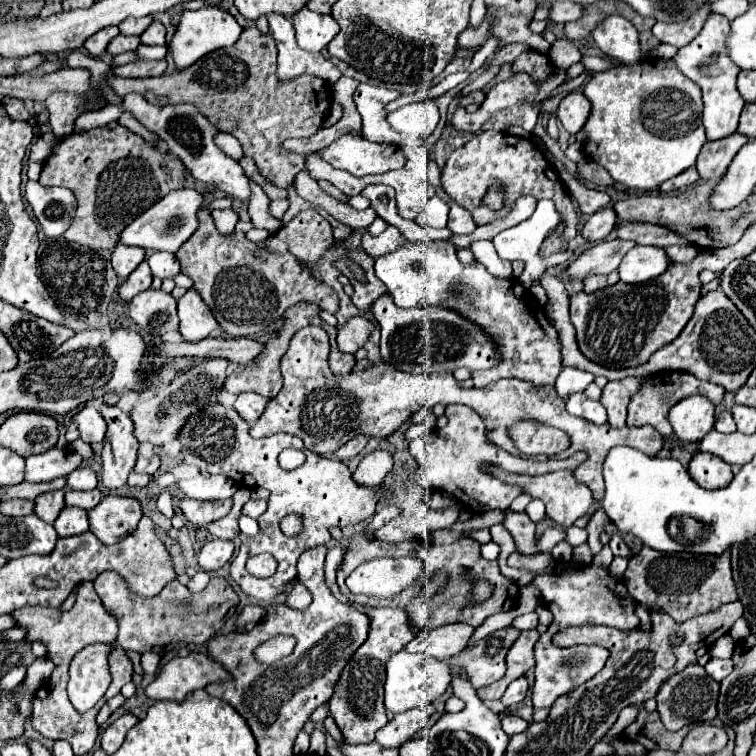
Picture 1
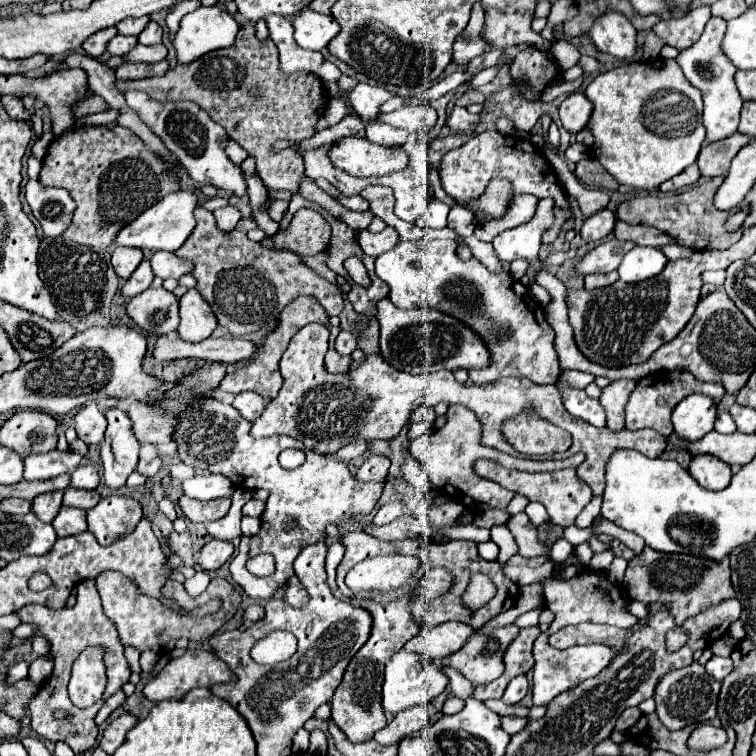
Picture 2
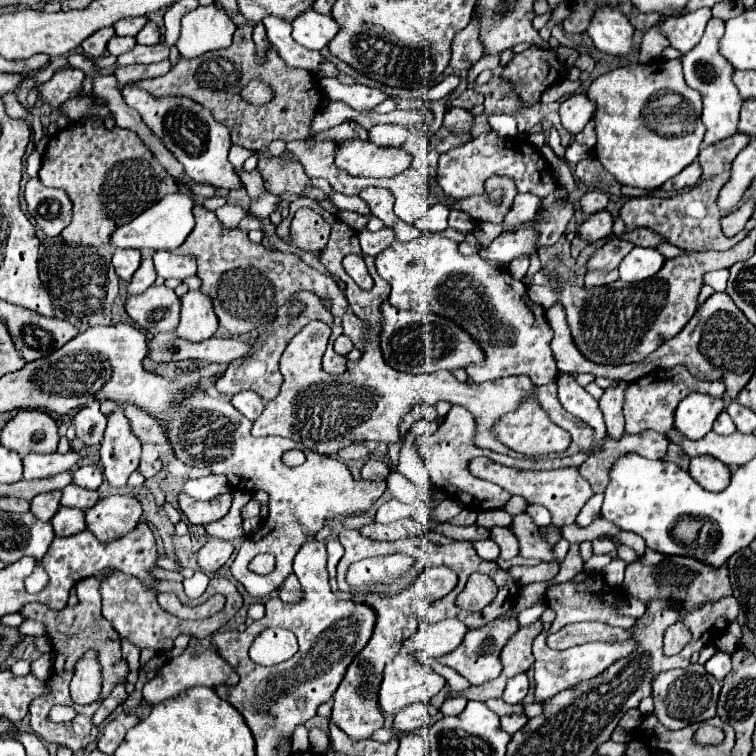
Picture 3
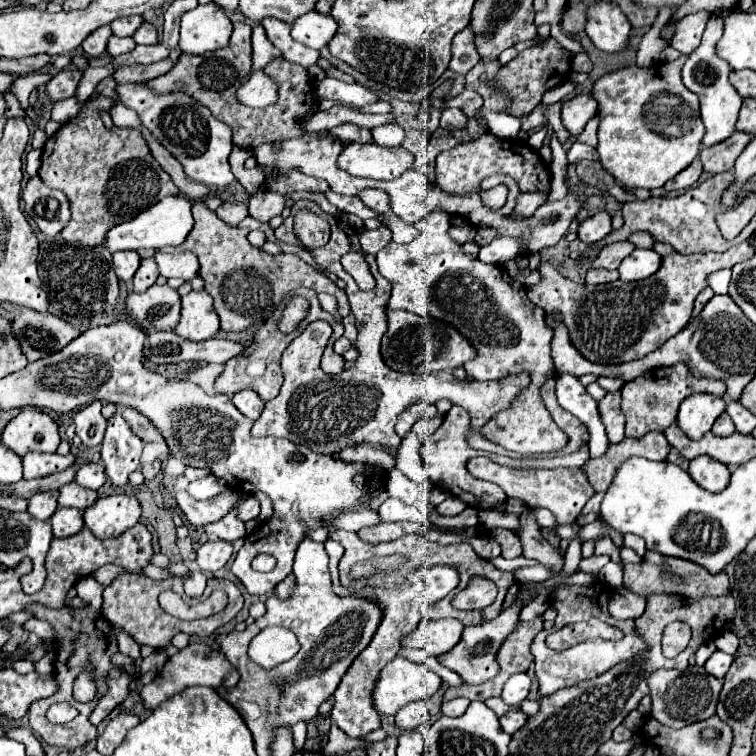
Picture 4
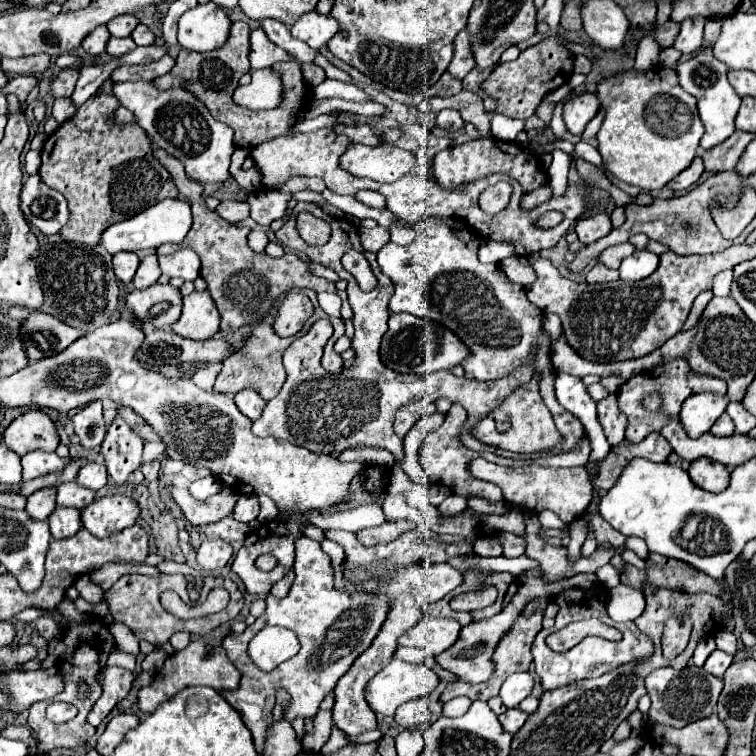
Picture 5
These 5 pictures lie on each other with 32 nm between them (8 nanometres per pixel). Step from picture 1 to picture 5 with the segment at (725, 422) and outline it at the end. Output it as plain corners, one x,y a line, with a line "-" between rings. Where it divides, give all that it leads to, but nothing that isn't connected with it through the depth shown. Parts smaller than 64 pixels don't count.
724,412
724,414
714,422
714,426
712,426
710,432
712,432
714,436
732,436
732,434
734,434
734,424
732,424
730,416

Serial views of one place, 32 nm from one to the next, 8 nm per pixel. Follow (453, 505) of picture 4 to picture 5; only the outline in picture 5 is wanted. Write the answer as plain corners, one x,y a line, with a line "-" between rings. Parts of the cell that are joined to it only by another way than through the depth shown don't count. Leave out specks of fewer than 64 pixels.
448,496
440,506
438,506
438,512
444,514
444,516
456,516
456,514
462,514
466,510
466,500
462,496

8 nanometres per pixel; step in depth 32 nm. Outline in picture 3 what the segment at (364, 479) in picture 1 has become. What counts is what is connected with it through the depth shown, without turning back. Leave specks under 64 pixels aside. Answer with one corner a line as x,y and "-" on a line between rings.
378,458
366,460
366,464
360,470
362,480
386,480
388,478
388,464

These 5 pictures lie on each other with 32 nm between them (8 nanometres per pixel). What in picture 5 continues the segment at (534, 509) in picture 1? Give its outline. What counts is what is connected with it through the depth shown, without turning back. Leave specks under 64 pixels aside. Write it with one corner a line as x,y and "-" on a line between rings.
542,510
536,516
538,516
542,528
564,528
564,524
560,524
560,520
556,518
556,514
550,512
550,510

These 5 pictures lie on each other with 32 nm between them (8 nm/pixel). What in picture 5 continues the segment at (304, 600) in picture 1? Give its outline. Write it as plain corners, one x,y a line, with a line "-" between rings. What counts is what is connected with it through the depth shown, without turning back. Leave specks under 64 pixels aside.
290,570
290,572
288,572
288,576
284,576
284,580
280,580
280,582
276,582
276,584
274,584
272,594
274,594
276,598
286,598
286,596
288,596
288,592
290,592
290,588
292,588
292,578
294,578
294,572

